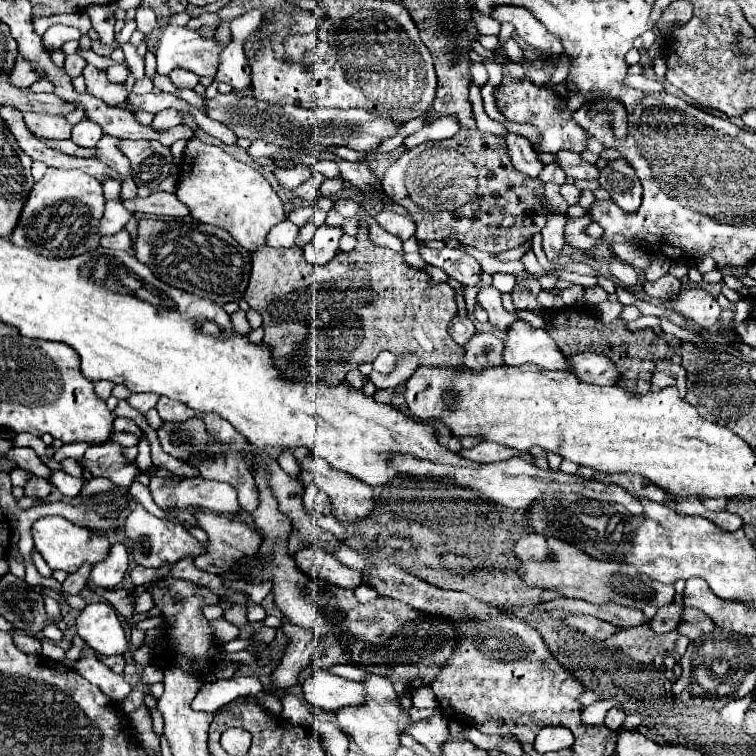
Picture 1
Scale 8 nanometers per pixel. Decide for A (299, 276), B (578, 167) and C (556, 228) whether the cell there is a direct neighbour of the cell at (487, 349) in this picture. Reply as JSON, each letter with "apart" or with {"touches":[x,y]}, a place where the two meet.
{"A":{"touches":[462,356]},"B":"apart","C":"apart"}

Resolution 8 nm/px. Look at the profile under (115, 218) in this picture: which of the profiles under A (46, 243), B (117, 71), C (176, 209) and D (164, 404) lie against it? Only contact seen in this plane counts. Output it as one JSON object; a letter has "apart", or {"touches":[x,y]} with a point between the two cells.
{"A":{"touches":[101,218]},"B":"apart","C":{"touches":[127,208]},"D":"apart"}

